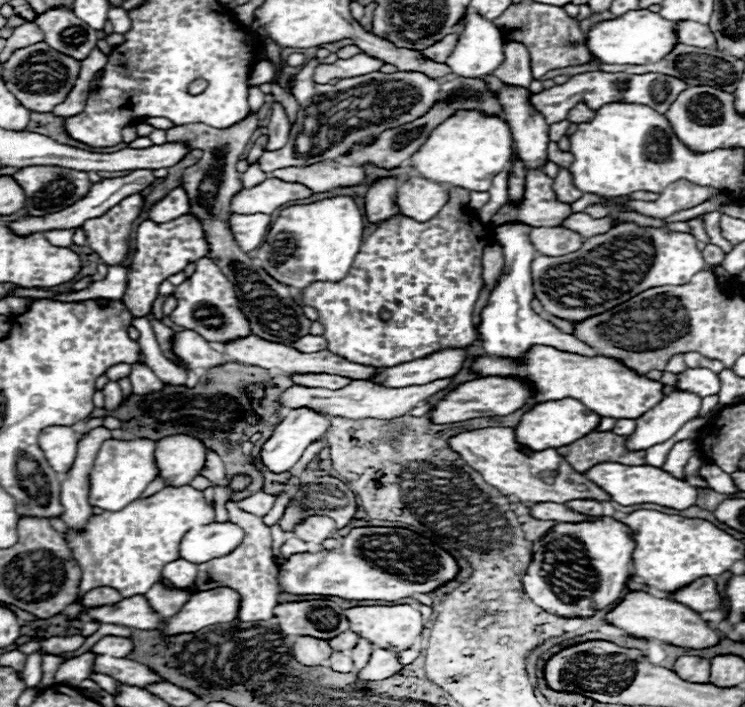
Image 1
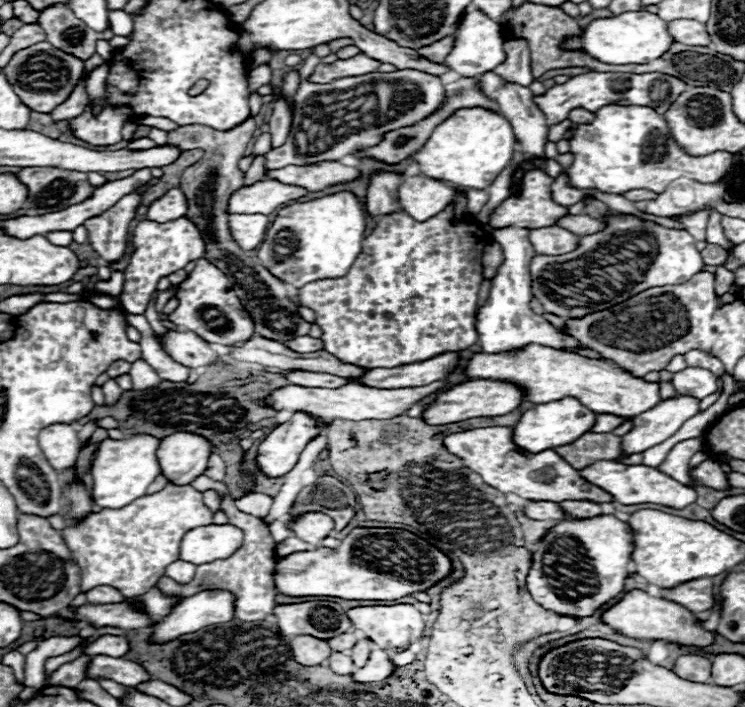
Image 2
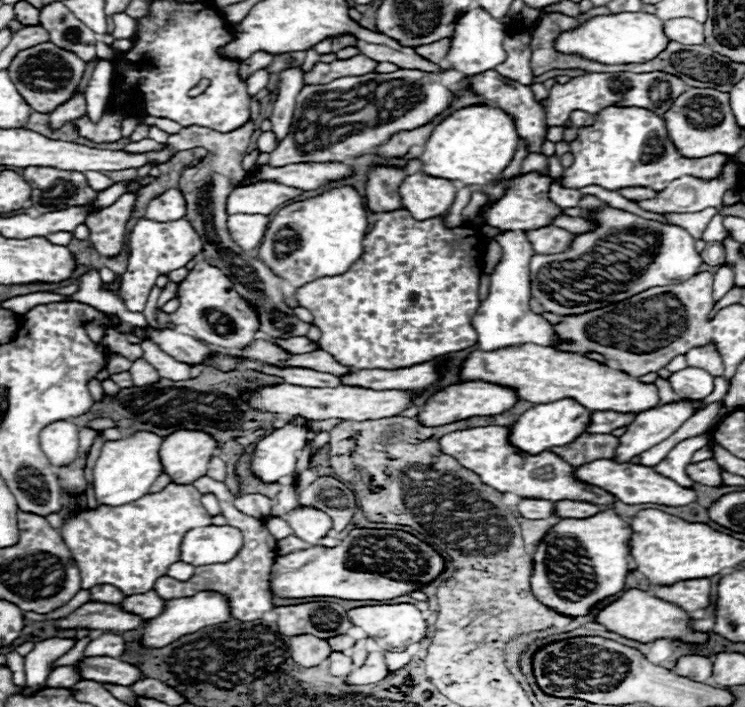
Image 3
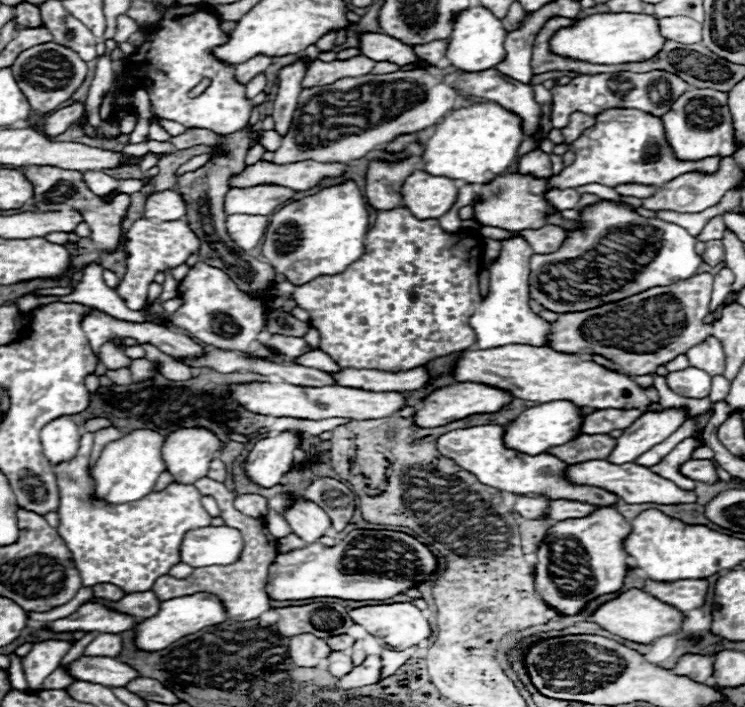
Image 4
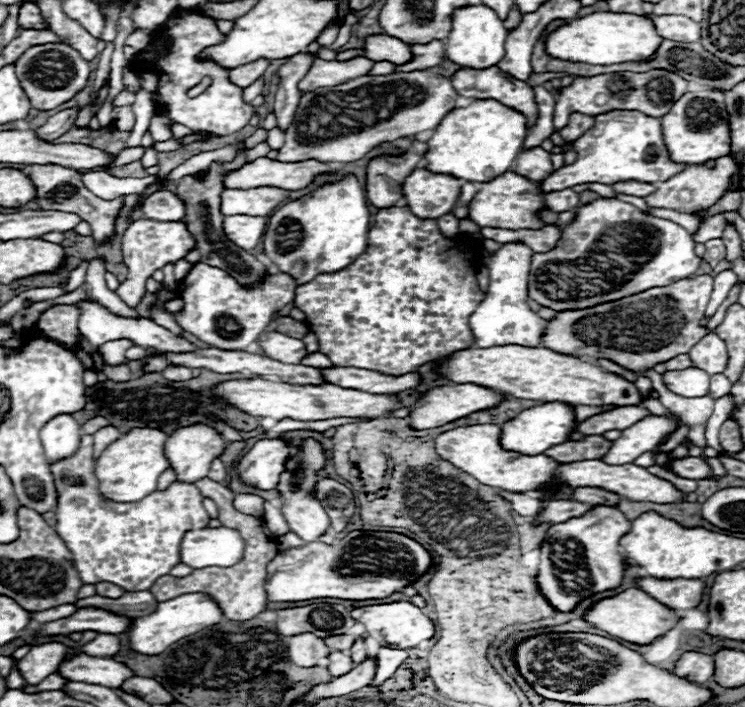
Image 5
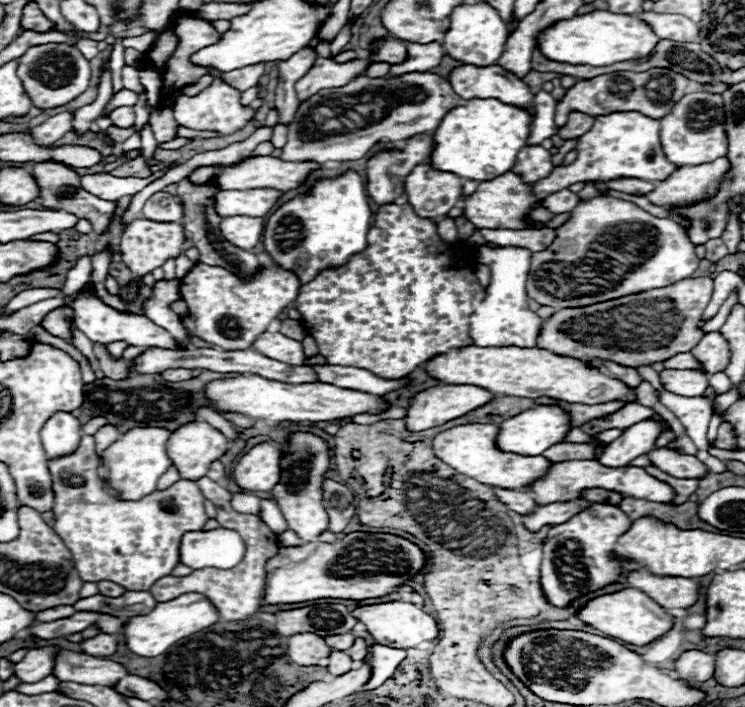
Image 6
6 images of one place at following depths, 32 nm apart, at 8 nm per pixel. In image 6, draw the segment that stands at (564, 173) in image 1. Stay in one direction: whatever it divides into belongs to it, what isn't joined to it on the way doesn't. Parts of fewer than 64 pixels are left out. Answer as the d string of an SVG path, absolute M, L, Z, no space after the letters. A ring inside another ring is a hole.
M566 188L566 190L560 190L560 192L546 196L542 206L548 208L552 214L562 214L562 212L572 212L578 206L578 202L580 202L578 194L574 194Z

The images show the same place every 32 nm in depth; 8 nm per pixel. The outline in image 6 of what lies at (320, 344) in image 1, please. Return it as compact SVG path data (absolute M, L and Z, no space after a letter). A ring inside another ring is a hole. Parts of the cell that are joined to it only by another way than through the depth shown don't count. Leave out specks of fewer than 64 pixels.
M264 332L260 338L256 338L254 348L272 360L284 362L284 364L304 364L304 348L300 340L292 340L280 332Z

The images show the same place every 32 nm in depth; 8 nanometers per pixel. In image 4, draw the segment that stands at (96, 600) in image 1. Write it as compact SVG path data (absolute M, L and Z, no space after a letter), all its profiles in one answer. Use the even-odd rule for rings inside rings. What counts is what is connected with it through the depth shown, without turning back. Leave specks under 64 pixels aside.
M94 586L92 588L92 598L100 598L100 600L108 600L108 602L118 602L124 592L118 590L118 586Z

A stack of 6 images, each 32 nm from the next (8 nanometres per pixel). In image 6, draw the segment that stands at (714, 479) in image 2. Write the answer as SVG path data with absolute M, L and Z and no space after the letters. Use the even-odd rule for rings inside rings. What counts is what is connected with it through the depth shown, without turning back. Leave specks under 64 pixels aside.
M654 448L650 450L650 460L656 468L676 478L704 478L708 474L704 462L690 454L678 454L674 448Z

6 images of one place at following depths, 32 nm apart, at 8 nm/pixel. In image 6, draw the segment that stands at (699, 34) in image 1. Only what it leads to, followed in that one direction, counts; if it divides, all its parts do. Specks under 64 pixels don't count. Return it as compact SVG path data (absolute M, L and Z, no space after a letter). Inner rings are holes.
M642 12L638 14L642 20L646 20L656 36L662 40L676 40L676 42L694 42L698 38L698 24L692 22L686 16L680 14L656 14L656 12Z

